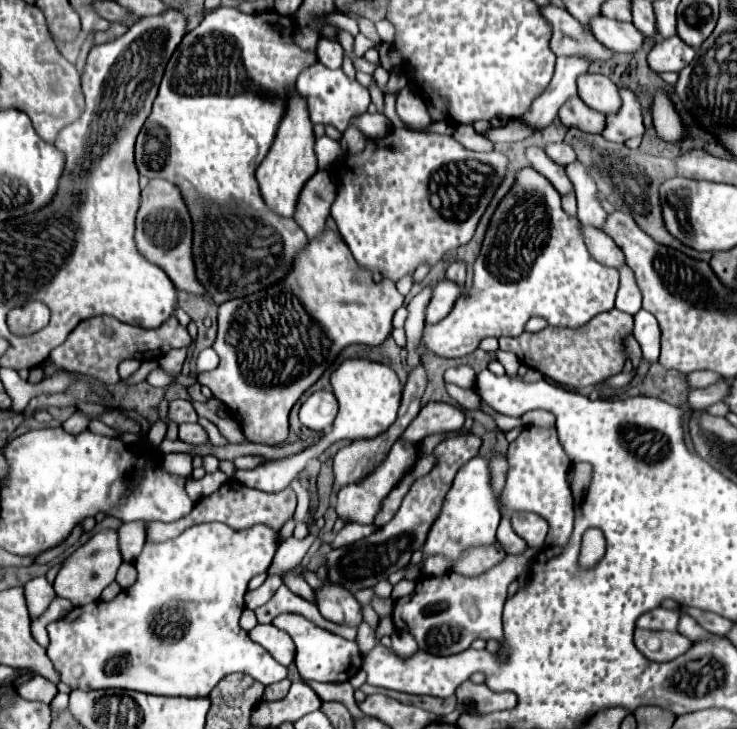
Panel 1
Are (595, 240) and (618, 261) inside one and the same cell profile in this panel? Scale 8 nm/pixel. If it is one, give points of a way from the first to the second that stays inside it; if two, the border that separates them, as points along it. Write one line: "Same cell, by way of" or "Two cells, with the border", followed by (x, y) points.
Same cell, by way of (607, 252)

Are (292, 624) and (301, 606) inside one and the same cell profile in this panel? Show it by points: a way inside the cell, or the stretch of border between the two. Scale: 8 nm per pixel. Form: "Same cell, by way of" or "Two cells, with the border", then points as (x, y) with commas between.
Two cells, with the border (272, 623), (278, 615), (295, 613), (303, 615), (306, 619), (322, 627), (322, 629), (356, 642)

